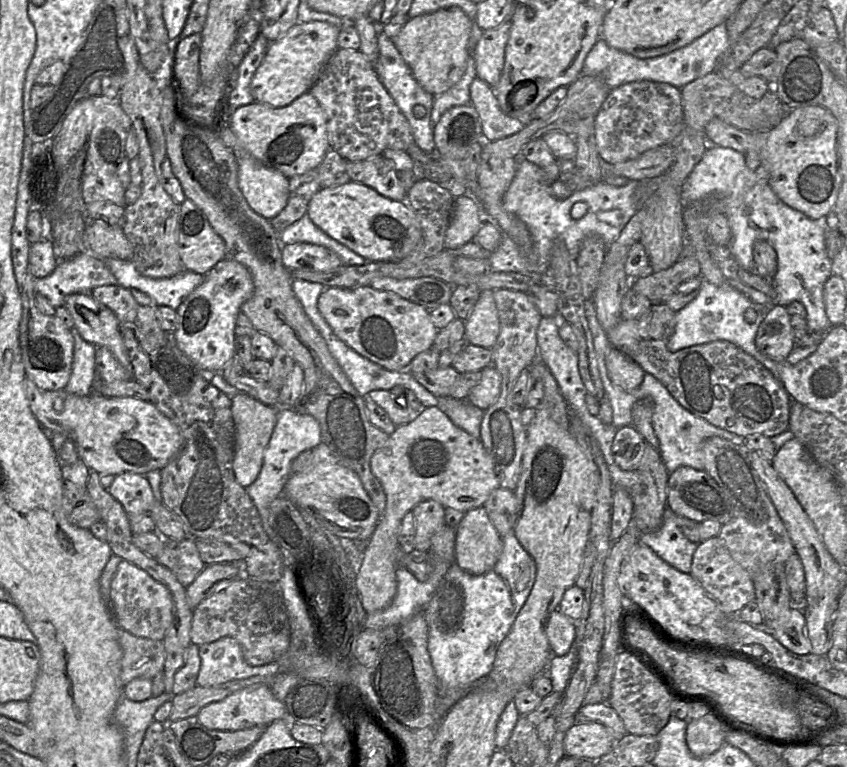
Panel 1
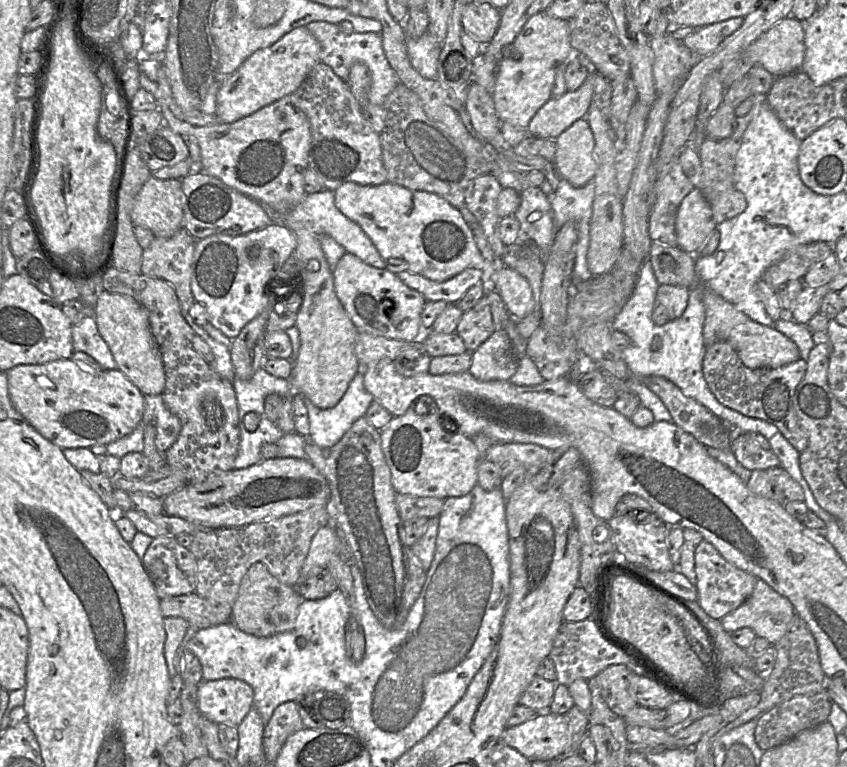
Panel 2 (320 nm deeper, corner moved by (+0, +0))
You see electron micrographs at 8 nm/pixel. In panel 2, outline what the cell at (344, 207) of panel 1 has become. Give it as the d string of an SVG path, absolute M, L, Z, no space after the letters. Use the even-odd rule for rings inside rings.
M388 181L378 185L346 182L334 190L334 202L337 209L368 236L388 271L395 274L410 271L441 282L466 268L477 268L501 296L512 318L519 320L533 311L534 298L528 281L505 265L495 271L490 263L484 261L473 232L459 209L444 198Z

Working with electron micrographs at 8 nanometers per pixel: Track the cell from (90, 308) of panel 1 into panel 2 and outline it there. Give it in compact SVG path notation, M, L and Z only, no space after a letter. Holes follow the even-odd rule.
M105 290L95 306L98 331L107 343L117 369L141 391L143 395L159 395L165 388L165 372L159 347L150 329L148 310L135 299Z

